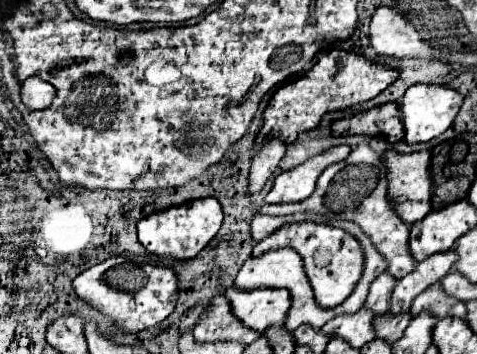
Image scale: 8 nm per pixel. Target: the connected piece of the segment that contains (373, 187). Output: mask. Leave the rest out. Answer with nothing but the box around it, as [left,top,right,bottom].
[259,143,415,279]

